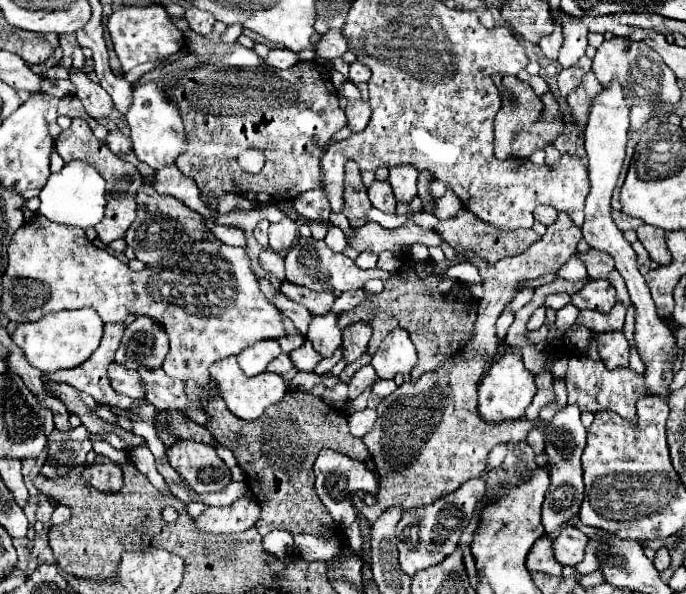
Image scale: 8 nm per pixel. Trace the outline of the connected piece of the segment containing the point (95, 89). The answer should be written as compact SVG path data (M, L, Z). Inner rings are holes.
M71 70L69 80L77 86L77 98L83 102L85 112L95 118L95 120L103 120L109 118L111 110L113 110L113 102L111 96L93 80L87 78L85 72L79 70Z

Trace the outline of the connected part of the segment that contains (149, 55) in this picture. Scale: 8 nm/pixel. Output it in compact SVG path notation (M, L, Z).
M149 4L145 8L141 6L123 6L117 12L113 12L107 20L107 30L111 34L115 52L121 62L121 70L127 74L131 68L151 62L151 60L161 60L171 56L175 50L181 50L185 46L183 32L167 18L167 12L159 4Z

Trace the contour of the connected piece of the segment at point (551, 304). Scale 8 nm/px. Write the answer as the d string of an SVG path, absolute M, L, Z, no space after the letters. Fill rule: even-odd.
M549 294L549 296L545 298L545 306L547 306L547 308L553 308L553 310L563 308L563 306L569 304L569 302L571 302L571 296L569 296L569 294Z

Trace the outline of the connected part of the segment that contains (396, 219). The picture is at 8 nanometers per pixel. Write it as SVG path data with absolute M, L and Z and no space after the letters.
M373 208L373 210L369 210L367 212L367 216L375 216L375 222L377 224L381 224L385 229L394 229L397 226L403 226L409 218L405 215L390 215L390 214L383 214L381 210L377 210L377 208Z

